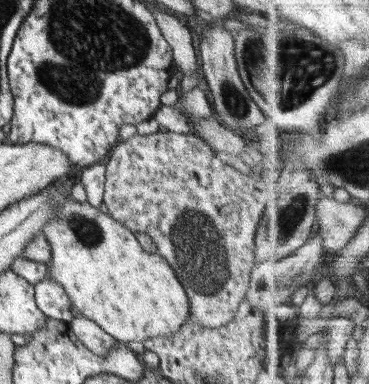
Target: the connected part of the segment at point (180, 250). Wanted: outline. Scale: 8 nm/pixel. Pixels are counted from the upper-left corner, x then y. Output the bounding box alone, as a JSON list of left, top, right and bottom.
[103,133,282,328]

